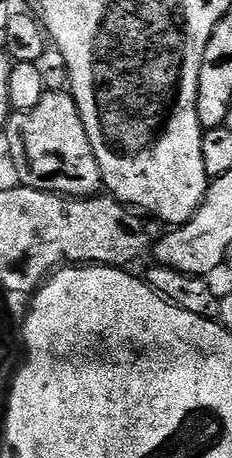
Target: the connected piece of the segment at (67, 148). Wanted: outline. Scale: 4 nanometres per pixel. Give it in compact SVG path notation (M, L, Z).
M48 90L27 119L27 151L31 151L31 175L39 183L39 191L51 191L64 197L90 197L105 183L103 170L97 165L89 133L81 121L75 98L66 90Z

